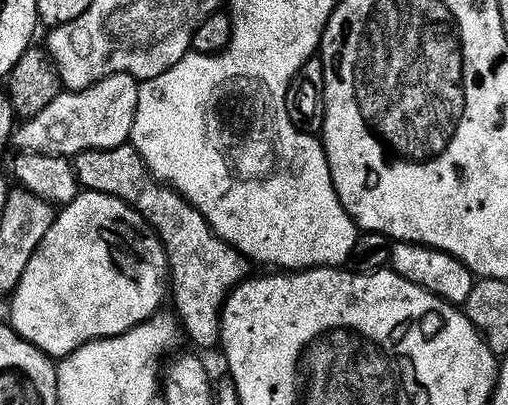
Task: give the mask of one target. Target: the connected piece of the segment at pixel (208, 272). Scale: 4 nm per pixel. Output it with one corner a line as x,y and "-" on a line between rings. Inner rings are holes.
134,146
82,151
74,156
73,166
80,188
105,193
128,203
159,236
167,250
173,299
175,295
175,307
179,310
178,318
186,338
188,335
199,347
218,348
223,334
223,307
227,296
240,283
246,283
252,274
252,264
247,256
219,238
208,225
207,218
178,191
156,179

